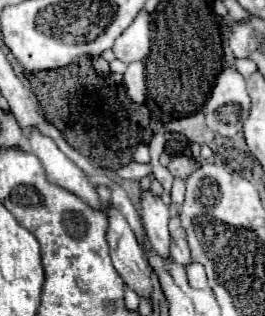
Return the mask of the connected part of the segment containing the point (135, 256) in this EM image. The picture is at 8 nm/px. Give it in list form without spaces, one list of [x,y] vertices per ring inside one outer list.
[[[118,210],[106,212],[110,226],[108,226],[108,244],[110,256],[116,272],[130,286],[140,298],[152,300],[152,280],[150,280],[150,266],[142,256],[142,250],[136,242],[134,232],[130,230],[126,218]]]

